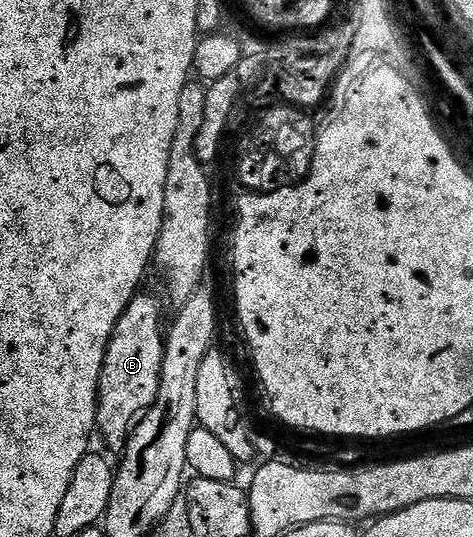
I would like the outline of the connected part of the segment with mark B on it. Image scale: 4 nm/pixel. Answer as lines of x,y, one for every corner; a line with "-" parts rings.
138,293
127,305
113,330
103,361
97,390
96,434
114,453
125,449
129,432
157,400
166,336
161,335
161,303
153,295

